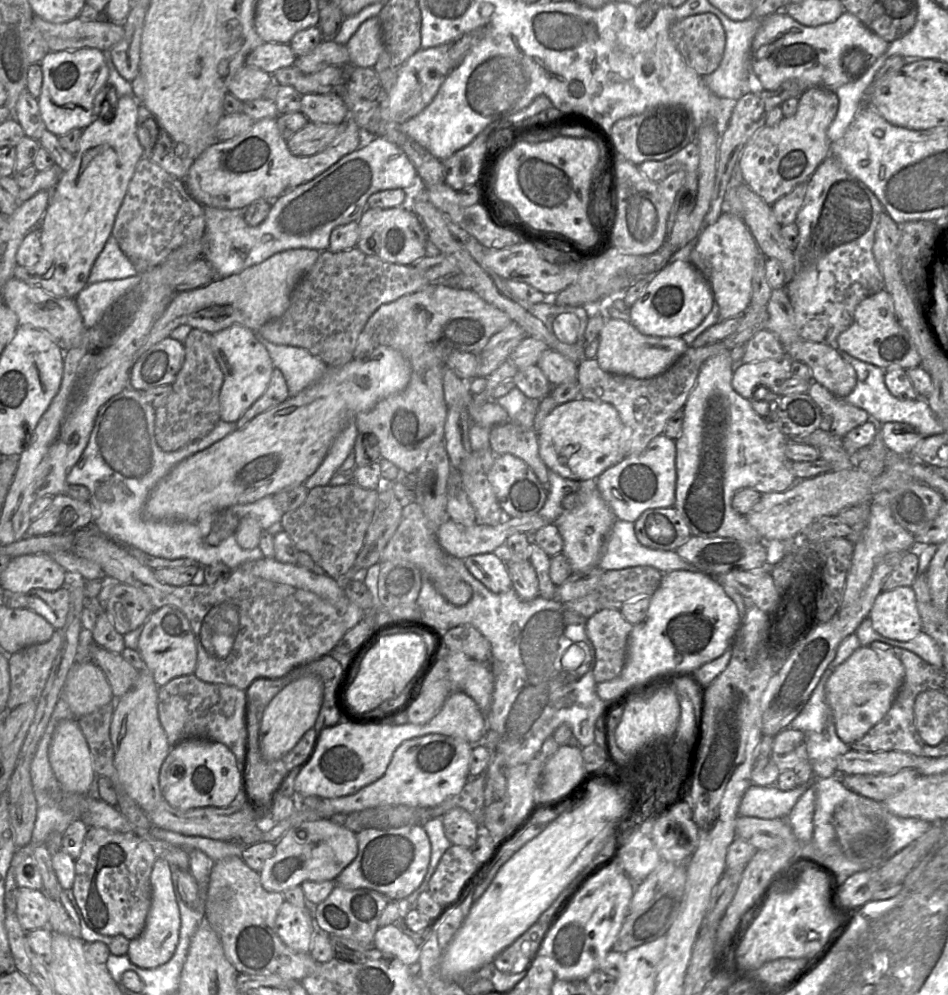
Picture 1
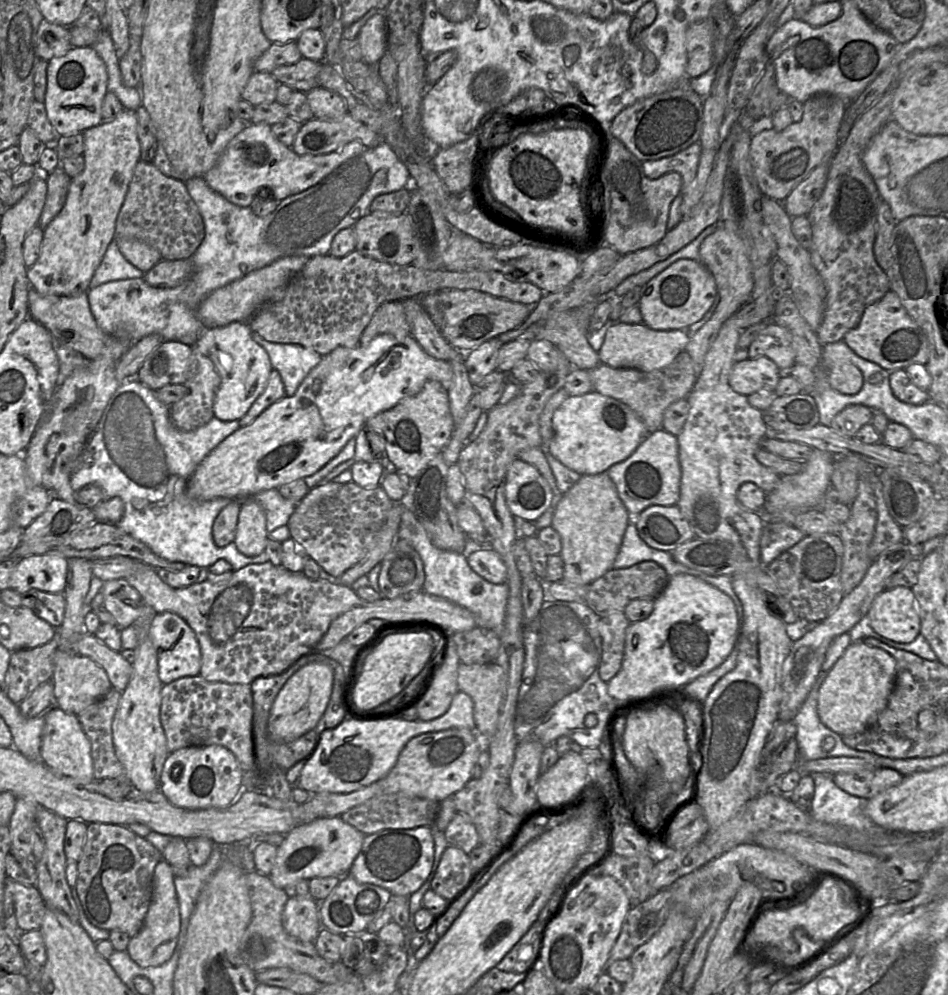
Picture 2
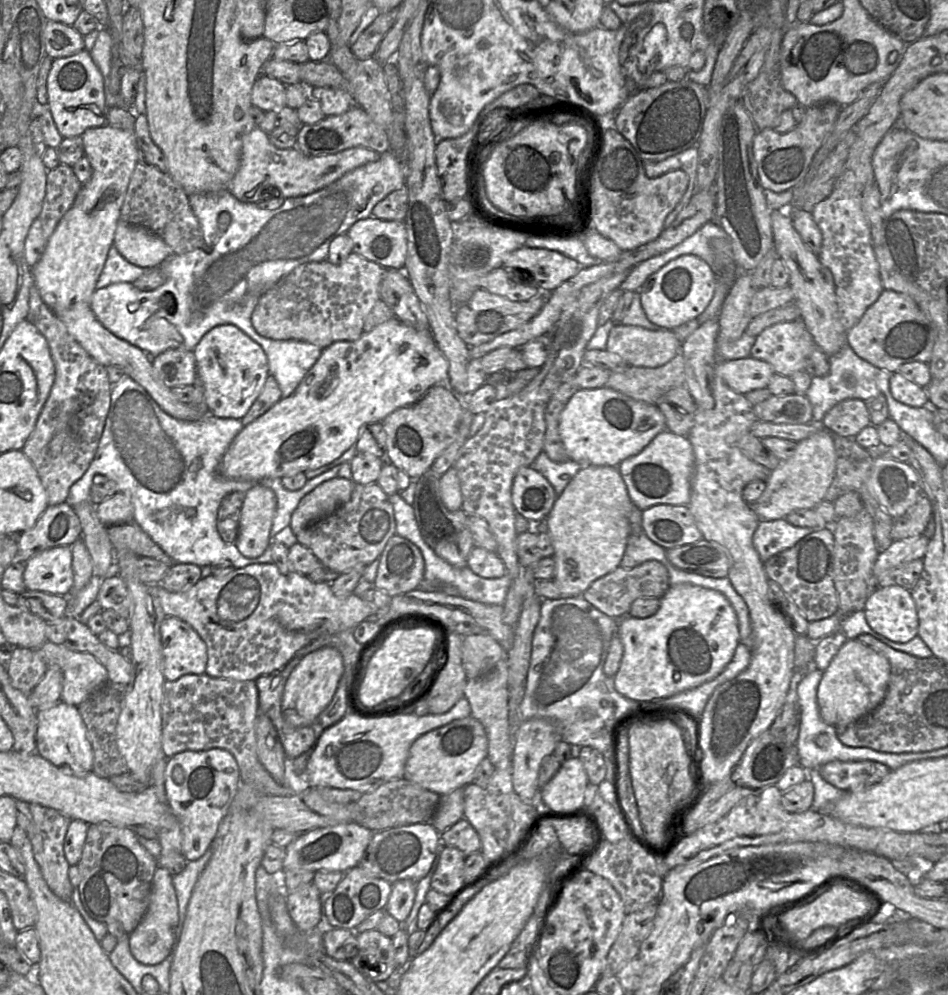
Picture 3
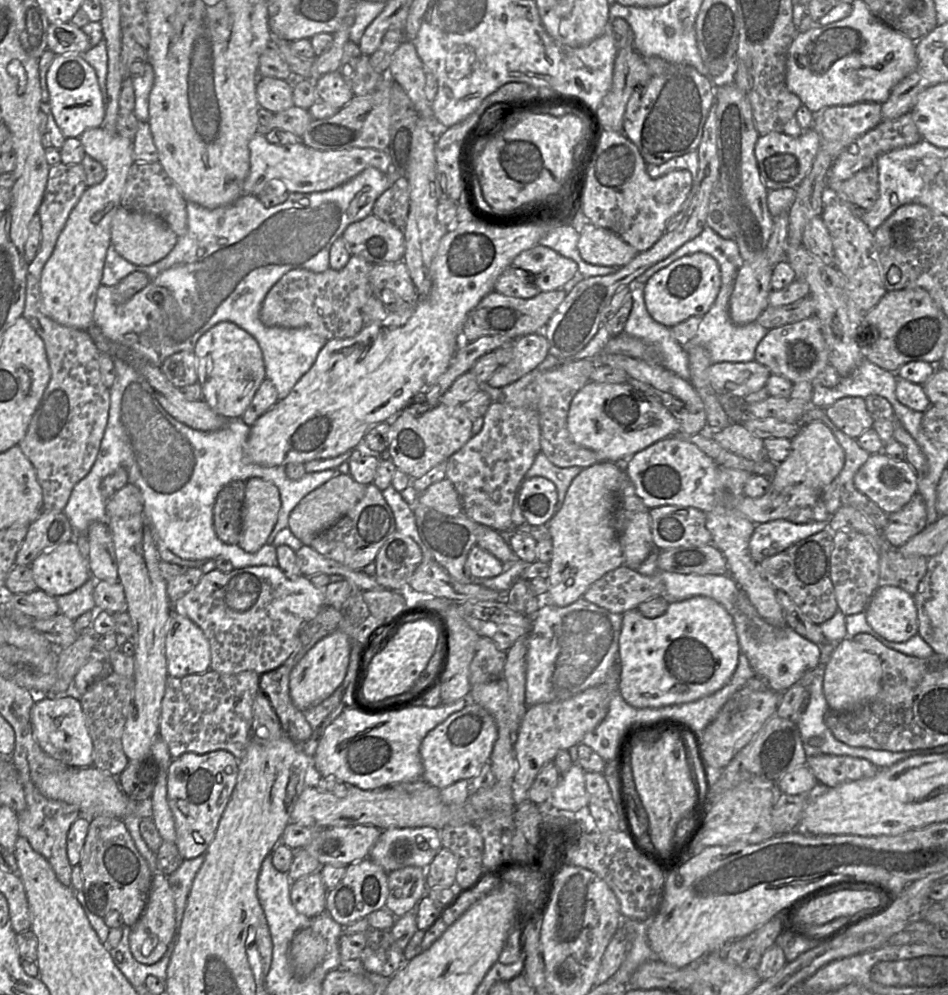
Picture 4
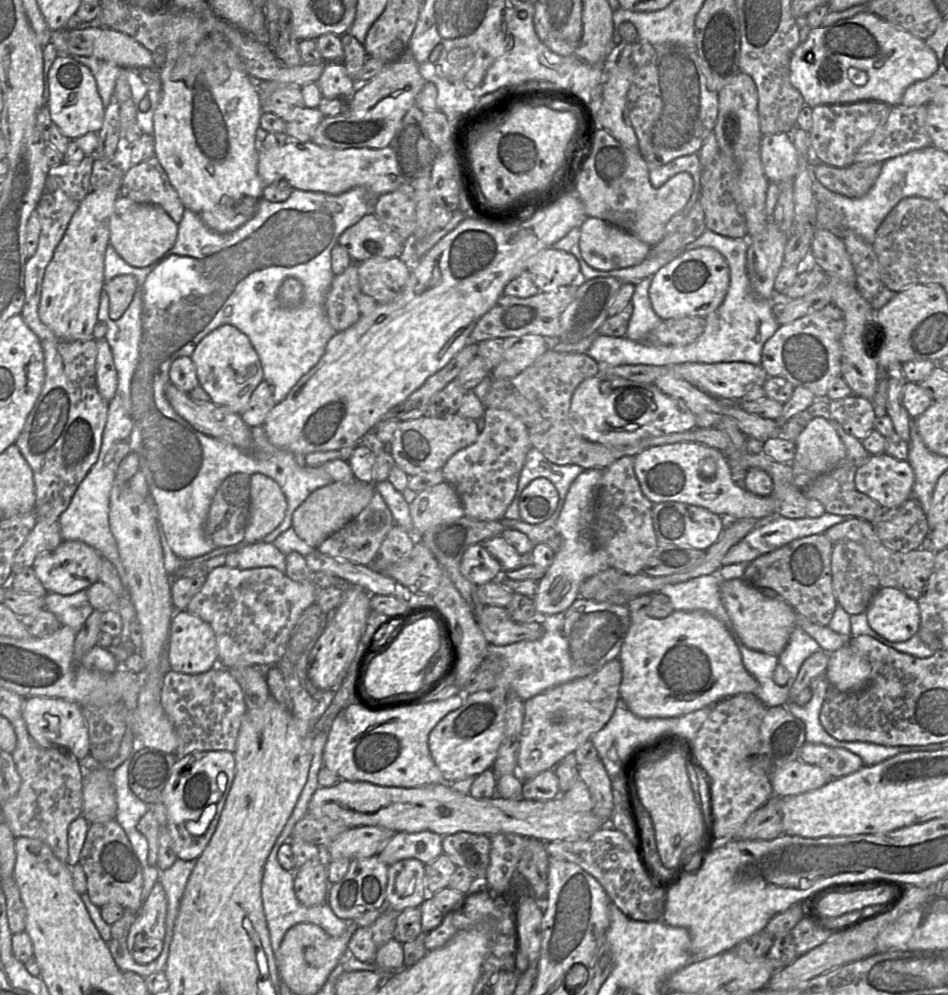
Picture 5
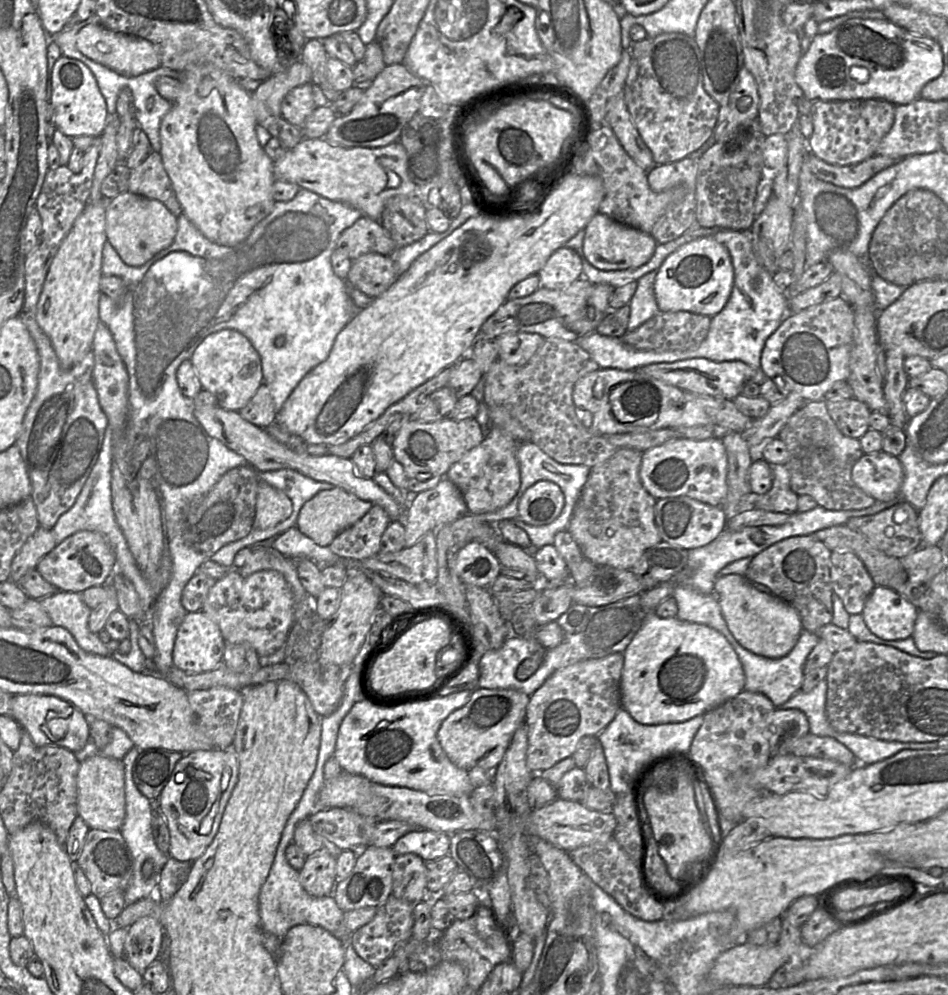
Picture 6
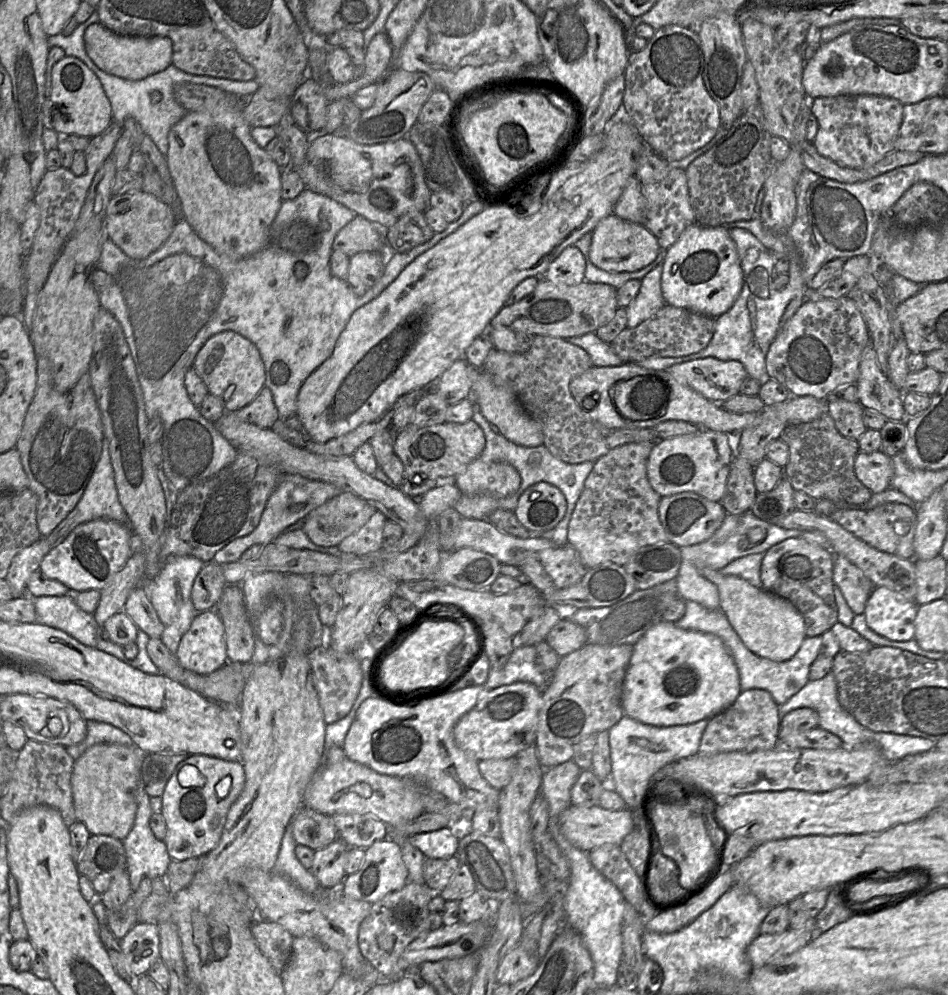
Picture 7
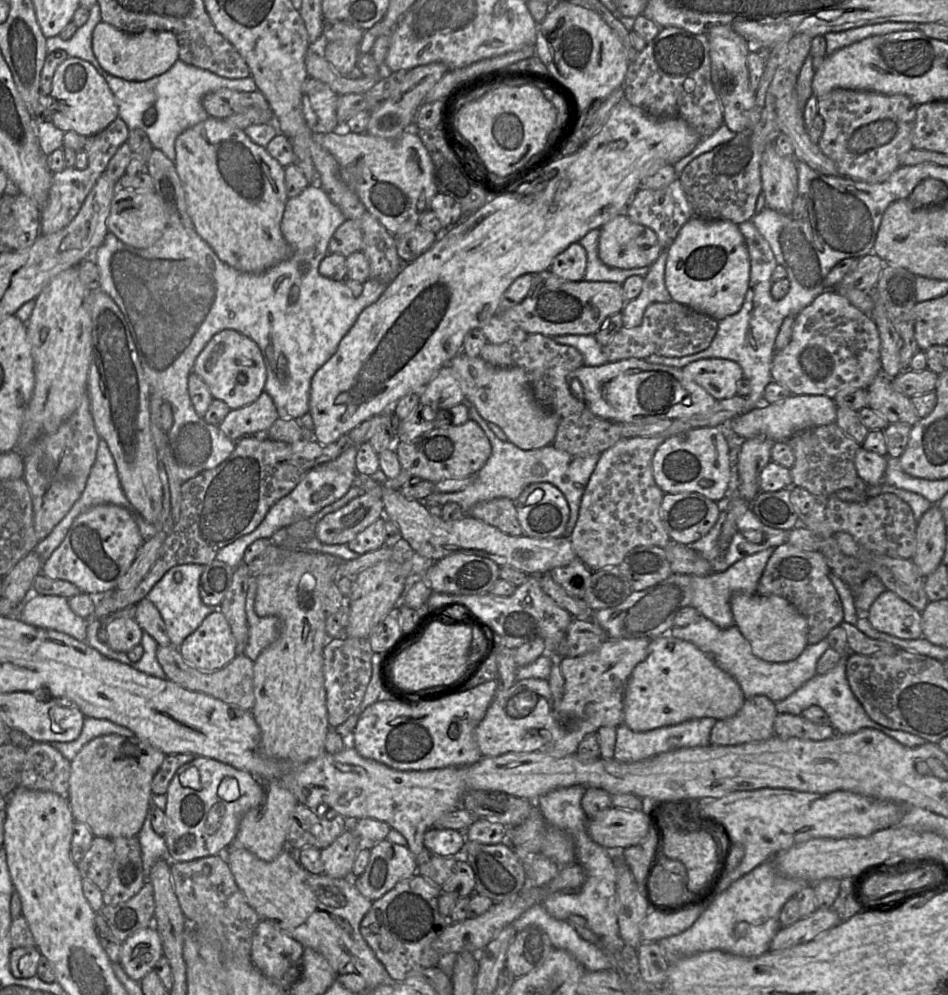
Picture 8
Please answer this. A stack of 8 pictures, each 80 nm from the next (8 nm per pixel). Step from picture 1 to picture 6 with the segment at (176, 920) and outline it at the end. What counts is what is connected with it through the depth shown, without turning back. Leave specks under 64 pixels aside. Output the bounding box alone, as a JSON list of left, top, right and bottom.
[124,916,164,973]

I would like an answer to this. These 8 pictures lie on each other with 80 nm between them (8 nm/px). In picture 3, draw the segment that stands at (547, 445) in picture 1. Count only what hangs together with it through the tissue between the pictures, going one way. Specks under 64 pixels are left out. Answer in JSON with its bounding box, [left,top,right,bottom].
[559,387,666,465]

